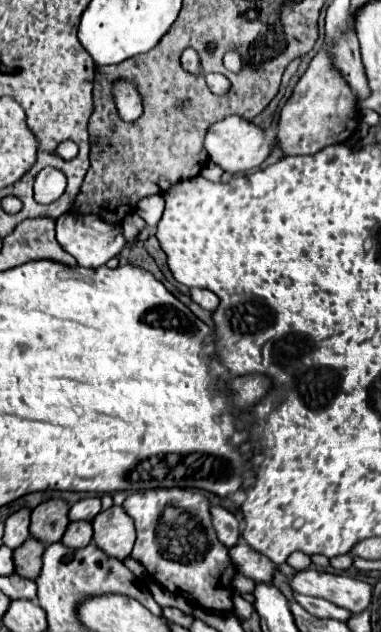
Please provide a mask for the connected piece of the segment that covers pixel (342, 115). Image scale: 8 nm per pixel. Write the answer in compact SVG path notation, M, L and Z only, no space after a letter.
M324 46L316 54L316 58L310 62L308 70L296 84L292 96L280 110L276 146L282 150L284 156L316 154L318 150L322 150L330 144L348 140L348 136L352 136L356 128L358 128L356 96L350 90L350 86L346 84L346 80L342 78L342 74L338 74L338 70L334 70L334 66L330 66L330 54Z

